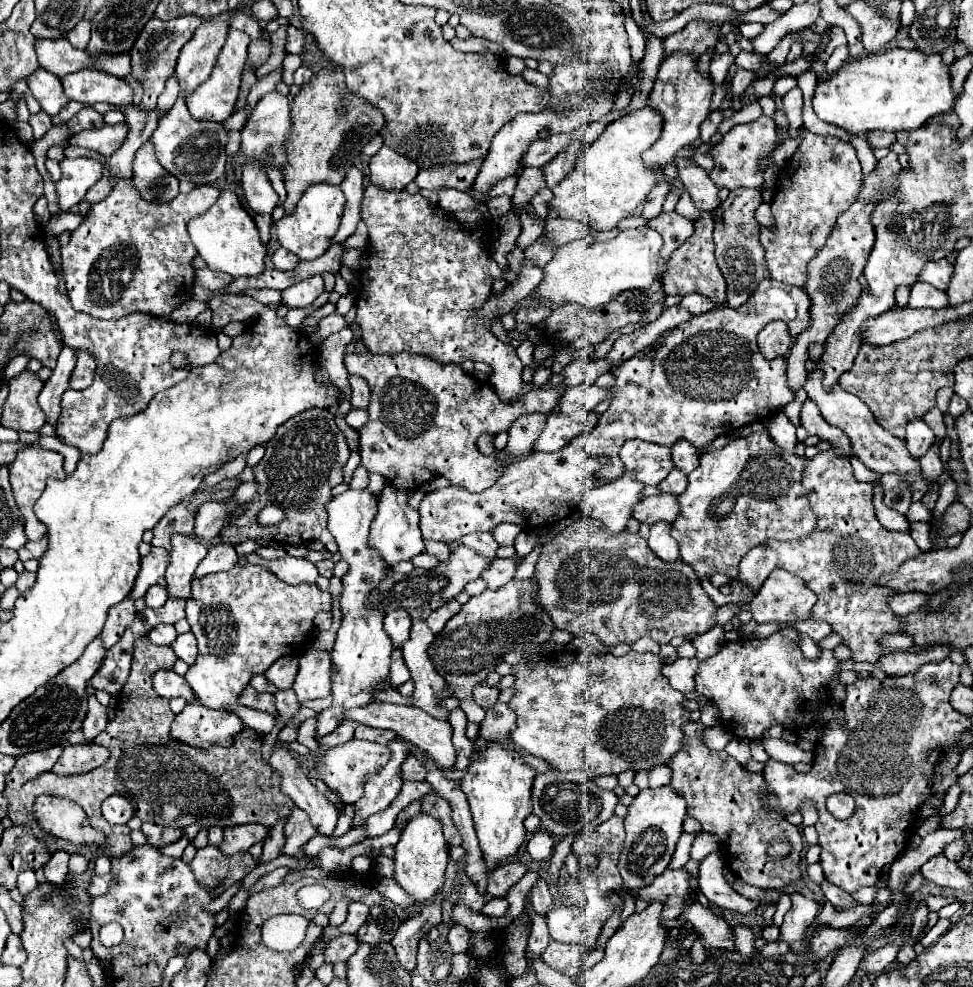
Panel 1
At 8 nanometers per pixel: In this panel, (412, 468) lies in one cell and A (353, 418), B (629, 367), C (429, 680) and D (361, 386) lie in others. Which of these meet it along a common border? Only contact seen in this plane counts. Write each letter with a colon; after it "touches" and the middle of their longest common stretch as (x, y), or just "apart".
A: touches (364, 421)
B: touches (481, 490)
C: apart
D: touches (366, 382)

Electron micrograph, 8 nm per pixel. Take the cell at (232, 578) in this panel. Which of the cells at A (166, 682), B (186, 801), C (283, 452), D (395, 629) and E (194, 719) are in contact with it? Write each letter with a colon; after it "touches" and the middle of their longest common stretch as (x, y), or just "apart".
A: touches (191, 690)
B: touches (254, 730)
C: apart
D: apart
E: touches (224, 709)

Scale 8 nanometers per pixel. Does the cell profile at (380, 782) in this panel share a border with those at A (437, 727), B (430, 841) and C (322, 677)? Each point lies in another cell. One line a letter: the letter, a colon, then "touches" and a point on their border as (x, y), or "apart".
A: touches (402, 739)
B: apart
C: apart

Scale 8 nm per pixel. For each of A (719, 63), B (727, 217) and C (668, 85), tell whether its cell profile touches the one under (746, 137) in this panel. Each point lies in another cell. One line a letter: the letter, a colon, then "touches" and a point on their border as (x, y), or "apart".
A: apart
B: touches (747, 187)
C: apart

